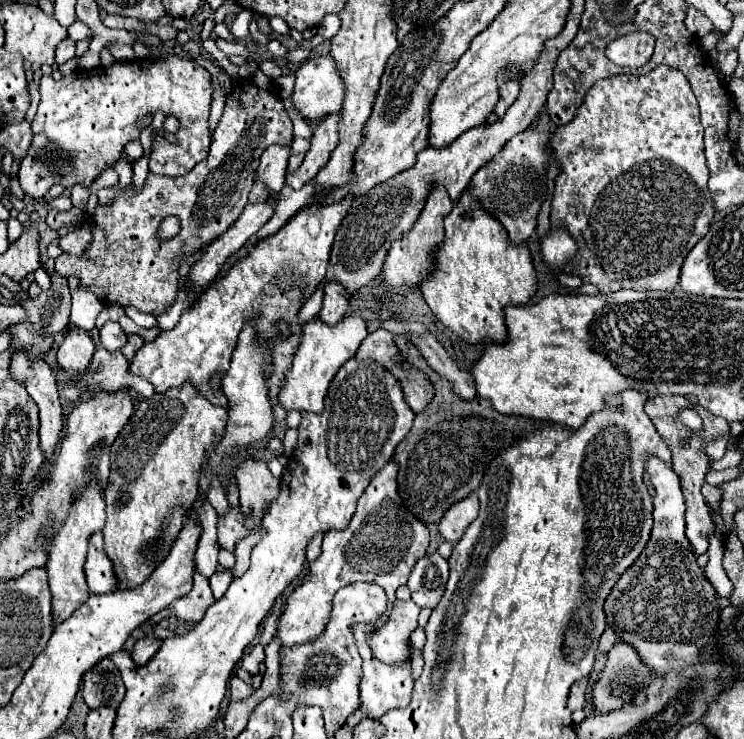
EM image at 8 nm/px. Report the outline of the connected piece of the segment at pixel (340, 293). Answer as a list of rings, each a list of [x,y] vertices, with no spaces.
[[[328,286],[328,290],[324,290],[324,302],[318,318],[324,324],[334,326],[342,320],[346,310],[348,310],[348,298],[344,298],[344,290],[340,290],[340,286]]]

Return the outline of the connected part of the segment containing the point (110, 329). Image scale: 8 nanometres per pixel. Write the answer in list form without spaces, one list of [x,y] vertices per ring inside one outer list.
[[[108,322],[100,328],[100,344],[106,350],[116,352],[126,344],[126,332],[120,328],[118,322]]]

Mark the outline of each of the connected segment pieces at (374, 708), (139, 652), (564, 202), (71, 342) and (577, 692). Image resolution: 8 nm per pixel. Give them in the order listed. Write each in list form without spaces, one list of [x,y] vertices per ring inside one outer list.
[[[357,624],[353,626],[354,639],[363,660],[363,676],[360,682],[360,710],[366,712],[370,718],[382,718],[388,710],[392,708],[404,708],[410,702],[410,694],[412,694],[412,686],[414,686],[414,678],[412,678],[412,666],[410,662],[402,662],[402,664],[384,664],[380,660],[376,660],[372,656],[372,650],[368,646],[367,636],[375,630],[374,626],[366,624]]]
[[[150,636],[140,638],[140,640],[136,640],[136,644],[134,644],[132,660],[134,660],[138,666],[142,666],[142,664],[146,664],[146,662],[158,652],[158,648],[160,648],[160,640],[158,640],[158,638],[150,638]]]
[[[660,64],[644,76],[620,74],[620,76],[596,80],[594,86],[586,92],[584,102],[578,108],[578,114],[574,116],[574,120],[566,126],[556,128],[554,138],[552,138],[552,146],[554,146],[556,162],[560,166],[560,174],[556,176],[556,190],[554,190],[554,198],[552,198],[550,222],[552,222],[552,226],[564,226],[576,238],[576,242],[580,246],[576,258],[566,264],[564,272],[580,276],[584,282],[590,282],[590,284],[598,286],[600,292],[604,292],[604,294],[618,292],[620,288],[672,290],[678,284],[680,266],[682,266],[688,250],[692,250],[692,246],[708,232],[710,220],[714,216],[712,200],[710,200],[708,186],[706,186],[708,168],[704,164],[704,128],[702,128],[702,122],[700,122],[700,116],[698,116],[696,96],[692,92],[690,82],[686,80],[686,76],[676,68]]]
[[[72,328],[58,348],[58,366],[76,376],[88,368],[94,350],[96,344],[90,338],[90,332],[82,328]]]
[[[590,676],[582,678],[580,682],[574,682],[572,684],[572,690],[570,690],[570,696],[568,696],[568,708],[574,712],[574,710],[582,710],[586,706],[586,692],[588,692],[588,680]]]

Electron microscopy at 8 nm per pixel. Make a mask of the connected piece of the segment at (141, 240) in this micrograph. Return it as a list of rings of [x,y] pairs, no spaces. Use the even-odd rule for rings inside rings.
[[[260,70],[254,78],[236,82],[226,96],[224,114],[212,132],[208,158],[198,162],[184,178],[164,178],[150,172],[140,190],[130,184],[110,204],[98,204],[94,214],[86,216],[92,242],[82,254],[58,256],[58,276],[76,276],[80,280],[78,288],[92,292],[104,304],[130,306],[152,316],[160,316],[172,306],[178,292],[180,262],[210,244],[240,216],[248,202],[262,150],[270,144],[290,144],[292,140],[292,122],[278,88],[274,90],[272,80]],[[168,216],[180,220],[180,232],[170,240],[162,240],[158,228]]]

